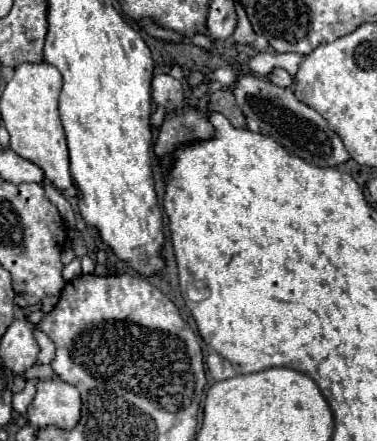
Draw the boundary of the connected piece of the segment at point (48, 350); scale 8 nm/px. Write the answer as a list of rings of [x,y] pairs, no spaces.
[[[33,329],[33,335],[35,335],[35,339],[37,339],[39,347],[41,347],[37,365],[49,365],[55,359],[55,345],[53,345],[53,341],[39,329]]]

